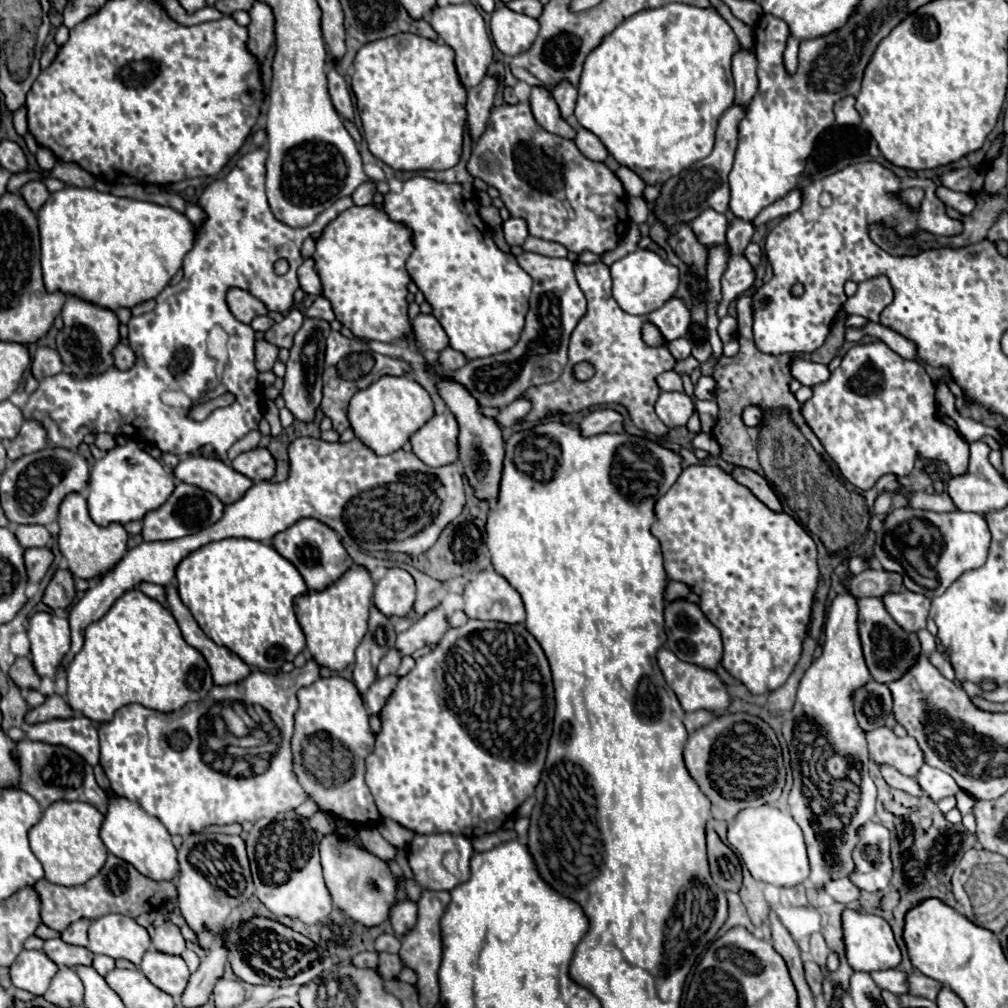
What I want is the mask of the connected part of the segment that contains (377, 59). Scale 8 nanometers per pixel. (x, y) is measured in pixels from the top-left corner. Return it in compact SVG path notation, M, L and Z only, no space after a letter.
M400 33L366 43L354 59L352 91L362 119L364 137L374 157L396 171L440 171L460 161L466 125L466 89L454 67L454 51L448 45L414 33Z

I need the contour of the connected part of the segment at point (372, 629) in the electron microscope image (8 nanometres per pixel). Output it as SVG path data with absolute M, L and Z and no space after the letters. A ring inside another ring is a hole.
M376 605L370 607L368 631L362 643L356 649L356 667L354 667L354 685L362 695L376 681L376 663L394 647L396 633L390 617L380 613Z

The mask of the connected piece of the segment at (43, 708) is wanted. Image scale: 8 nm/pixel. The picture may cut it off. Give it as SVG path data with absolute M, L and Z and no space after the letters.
M50 695L46 697L46 701L32 709L28 715L26 715L26 723L40 723L40 721L50 721L50 719L68 719L68 717L74 717L74 711L72 707L64 701L64 697L60 695Z

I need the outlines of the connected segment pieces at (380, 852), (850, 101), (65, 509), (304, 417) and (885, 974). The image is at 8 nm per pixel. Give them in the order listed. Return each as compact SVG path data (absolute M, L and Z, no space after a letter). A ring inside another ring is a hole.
M368 827L359 830L359 837L364 843L364 847L374 853L376 857L380 857L382 861L390 861L394 859L394 853L396 849L382 837L376 827Z
M844 97L834 105L838 125L860 125L860 115L854 107L854 97Z
M68 493L58 509L58 525L60 525L60 535L58 535L58 547L60 553L66 557L68 567L74 577L82 579L92 579L96 575L104 575L108 569L112 569L126 553L126 539L128 533L120 523L110 523L106 527L96 525L86 507L86 499L82 493Z
M304 319L304 325L296 333L294 347L290 349L290 359L286 361L286 375L284 375L284 389L282 397L286 401L286 409L294 415L294 419L312 423L316 419L316 411L320 409L322 401L322 369L324 369L324 343L330 333L328 321L320 319Z
M888 969L888 971L874 971L870 975L874 979L874 983L880 987L880 989L886 989L894 995L902 995L908 991L906 987L906 975L898 969Z

